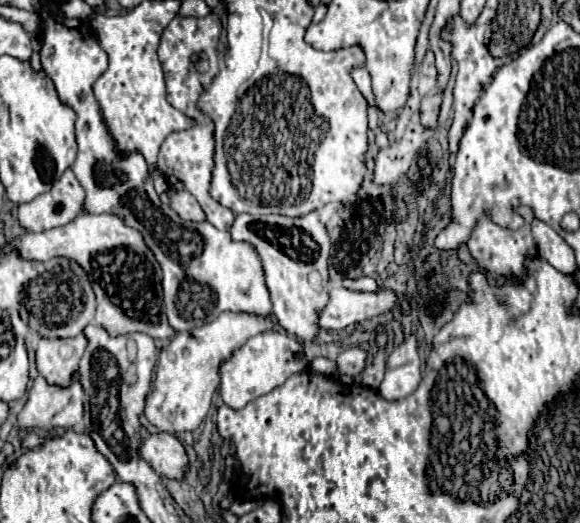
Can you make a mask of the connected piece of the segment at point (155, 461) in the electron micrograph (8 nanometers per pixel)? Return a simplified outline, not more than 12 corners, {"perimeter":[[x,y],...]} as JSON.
{"perimeter":[[167,432],[151,434],[141,456],[169,480],[189,470],[185,446]]}

